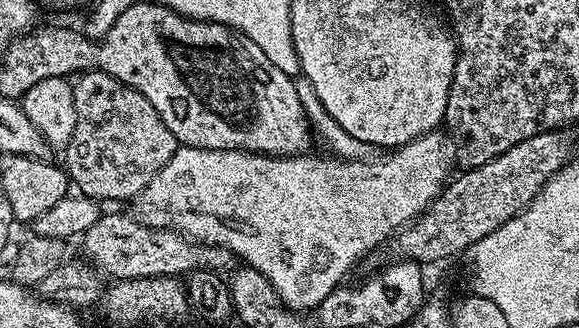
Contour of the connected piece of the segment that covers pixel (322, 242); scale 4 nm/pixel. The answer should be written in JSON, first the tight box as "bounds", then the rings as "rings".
{"bounds":[133,131,448,311],"rings":[[[432,131],[413,139],[409,143],[400,145],[399,148],[384,152],[383,157],[376,161],[372,159],[344,159],[334,155],[327,157],[311,157],[300,155],[297,157],[270,157],[264,153],[247,153],[243,149],[189,149],[180,147],[175,150],[173,159],[153,175],[149,182],[135,198],[133,198],[133,216],[136,221],[147,225],[151,229],[171,229],[184,237],[203,242],[206,245],[218,245],[227,248],[244,266],[265,275],[265,279],[275,289],[277,295],[283,300],[284,305],[292,311],[307,311],[303,309],[318,310],[319,304],[334,290],[344,284],[347,272],[362,259],[366,253],[371,253],[380,248],[387,238],[395,236],[404,225],[410,225],[416,217],[422,216],[431,206],[431,202],[443,192],[448,184],[447,177],[447,141],[442,137],[442,132]]]}

